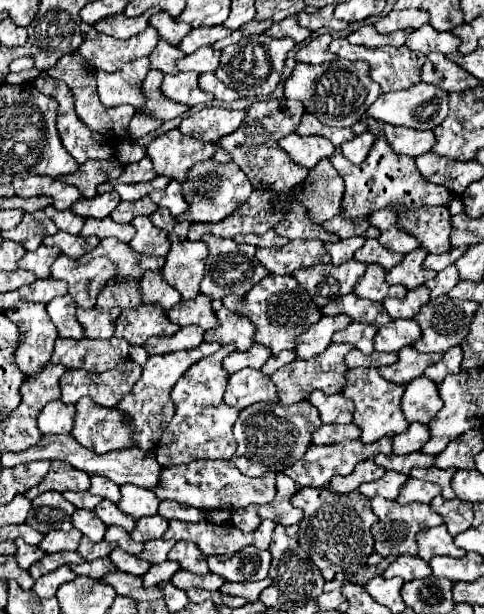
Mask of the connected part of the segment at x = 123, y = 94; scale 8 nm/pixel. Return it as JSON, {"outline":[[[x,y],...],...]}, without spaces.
{"outline":[[[139,58],[135,62],[129,62],[117,72],[97,70],[97,90],[101,102],[107,108],[121,104],[131,104],[135,108],[141,108],[147,102],[141,84],[149,70],[151,70],[149,58]]]}

